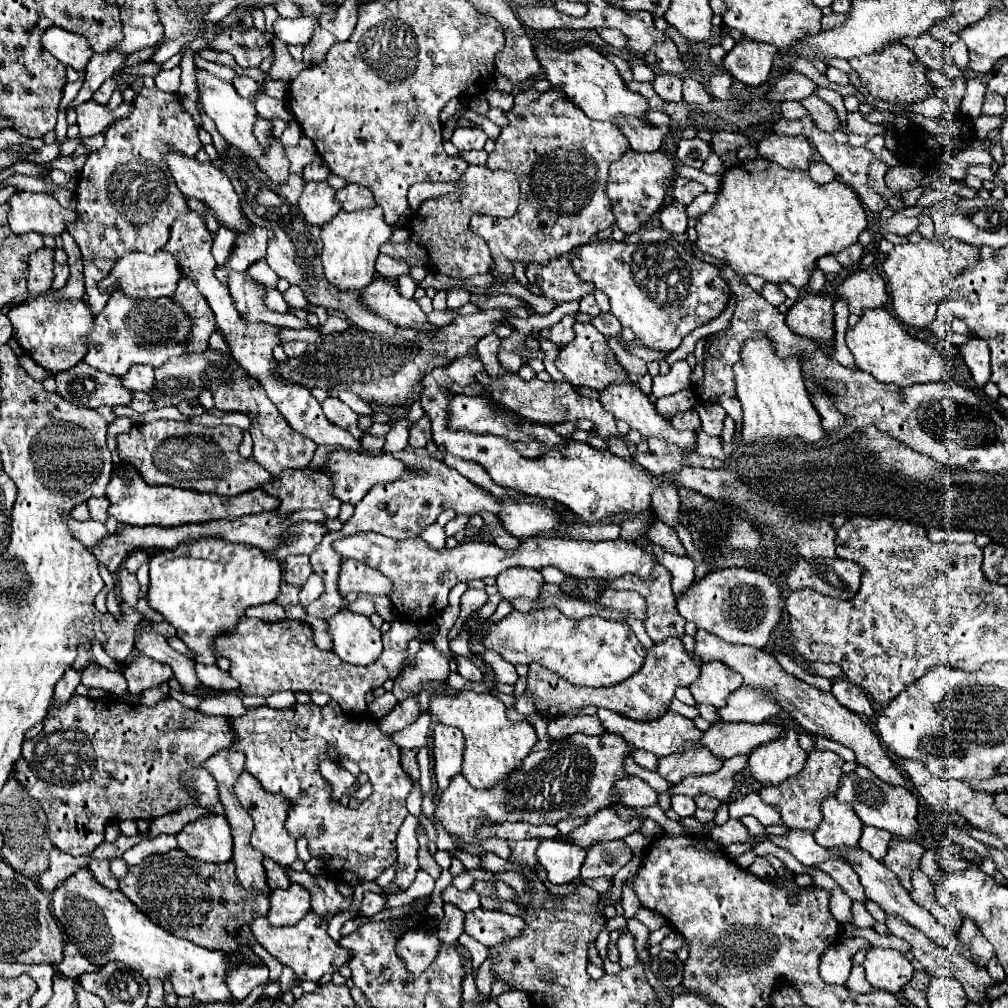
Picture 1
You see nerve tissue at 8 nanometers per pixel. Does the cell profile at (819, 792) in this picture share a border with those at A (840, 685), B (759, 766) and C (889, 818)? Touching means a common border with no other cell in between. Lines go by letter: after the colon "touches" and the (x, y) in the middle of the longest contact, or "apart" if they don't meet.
A: apart
B: touches (790, 777)
C: touches (838, 784)

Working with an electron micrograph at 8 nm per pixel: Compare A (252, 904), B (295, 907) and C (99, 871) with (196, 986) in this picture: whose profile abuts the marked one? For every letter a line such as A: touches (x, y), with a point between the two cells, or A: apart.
A: touches (167, 930)
B: apart
C: touches (99, 882)

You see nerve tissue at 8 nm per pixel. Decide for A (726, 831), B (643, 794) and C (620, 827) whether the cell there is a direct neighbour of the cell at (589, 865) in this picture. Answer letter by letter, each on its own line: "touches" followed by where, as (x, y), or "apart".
A: apart
B: apart
C: touches (604, 840)

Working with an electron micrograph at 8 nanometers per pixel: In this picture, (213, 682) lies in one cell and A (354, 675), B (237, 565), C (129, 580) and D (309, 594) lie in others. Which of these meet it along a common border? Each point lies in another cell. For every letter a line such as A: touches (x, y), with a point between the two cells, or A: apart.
A: touches (234, 679)
B: touches (204, 663)
C: apart
D: apart

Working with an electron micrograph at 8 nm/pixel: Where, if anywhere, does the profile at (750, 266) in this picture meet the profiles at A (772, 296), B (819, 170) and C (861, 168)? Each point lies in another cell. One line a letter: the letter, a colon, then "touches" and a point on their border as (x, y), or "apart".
A: touches (772, 282)
B: touches (816, 181)
C: touches (853, 190)

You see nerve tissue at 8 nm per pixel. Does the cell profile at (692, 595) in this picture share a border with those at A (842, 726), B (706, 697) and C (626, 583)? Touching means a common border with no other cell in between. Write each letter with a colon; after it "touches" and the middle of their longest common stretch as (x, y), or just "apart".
A: touches (729, 641)
B: apart
C: touches (678, 611)

